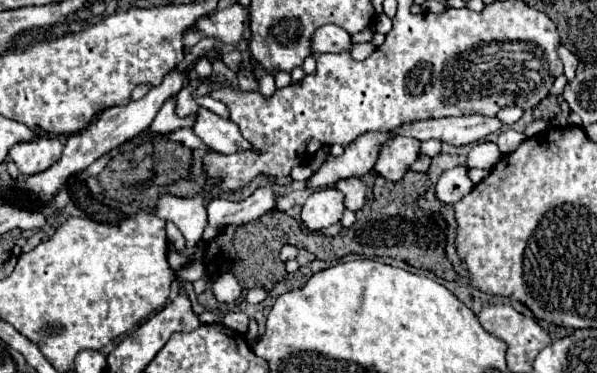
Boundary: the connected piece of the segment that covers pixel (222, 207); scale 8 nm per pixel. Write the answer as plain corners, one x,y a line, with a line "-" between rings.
271,185
259,187
253,195
249,195
243,201
237,201
237,203
213,199
207,205
209,225
203,232
203,241
211,241
215,237
215,231
219,225
243,225
243,223
259,219
261,215
265,215
277,207
277,199
279,199
279,193

